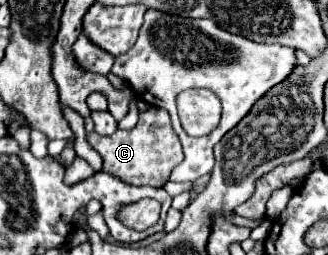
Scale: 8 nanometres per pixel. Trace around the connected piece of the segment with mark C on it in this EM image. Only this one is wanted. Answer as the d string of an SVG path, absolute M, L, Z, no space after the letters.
M151 107L149 111L141 113L137 125L131 131L117 129L109 137L89 133L87 141L103 157L103 171L105 173L111 173L111 175L115 175L121 181L131 183L131 185L163 187L169 179L171 169L175 165L179 165L183 159L181 143L171 127L169 113L165 109L159 109L159 107Z

